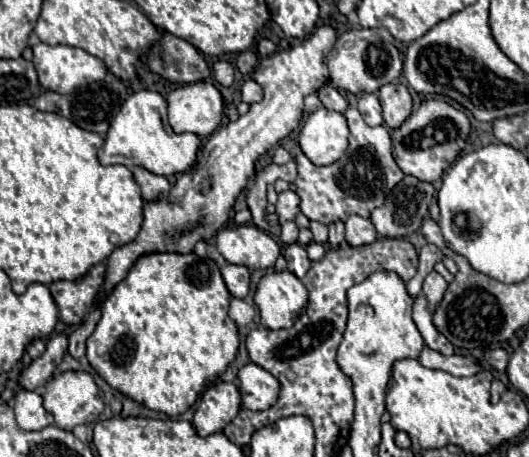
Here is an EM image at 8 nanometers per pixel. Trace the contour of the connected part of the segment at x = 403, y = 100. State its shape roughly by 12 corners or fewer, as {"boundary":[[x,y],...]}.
{"boundary":[[401,82],[379,88],[383,120],[399,128],[411,114],[411,94]]}

